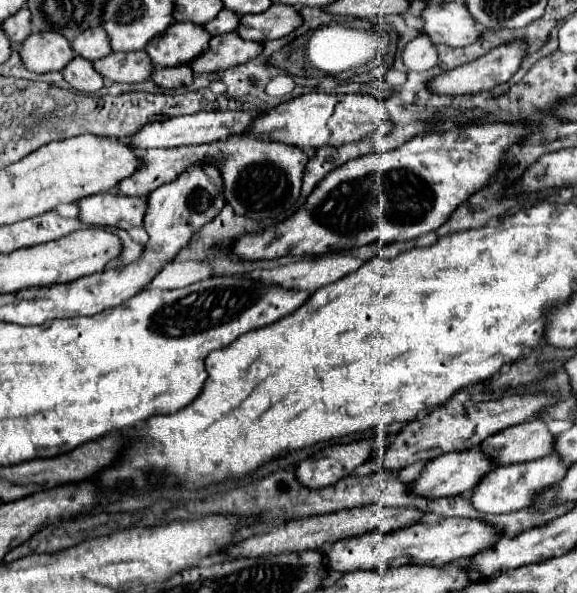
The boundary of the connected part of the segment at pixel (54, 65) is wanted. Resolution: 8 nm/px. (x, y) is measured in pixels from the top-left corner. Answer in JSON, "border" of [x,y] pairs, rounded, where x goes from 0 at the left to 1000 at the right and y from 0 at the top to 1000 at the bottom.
{"border":[[[95,51],[61,54],[54,57],[36,81],[40,108],[57,121],[106,121],[130,88],[123,84],[123,71],[109,64],[109,57]]]}

